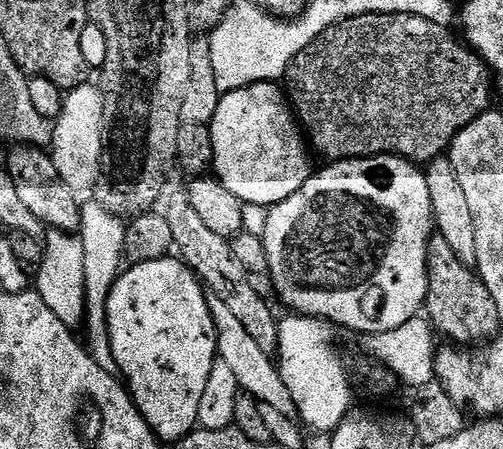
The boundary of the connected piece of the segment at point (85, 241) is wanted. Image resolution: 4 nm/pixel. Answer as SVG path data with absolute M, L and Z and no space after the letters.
M94 199L85 200L80 206L80 228L78 236L84 248L84 270L86 271L86 307L84 308L84 324L82 333L88 336L86 348L88 354L102 367L102 371L119 374L120 368L114 359L110 327L108 326L108 300L114 283L122 272L124 259L124 240L126 225L121 218L115 217L106 207L102 207Z

